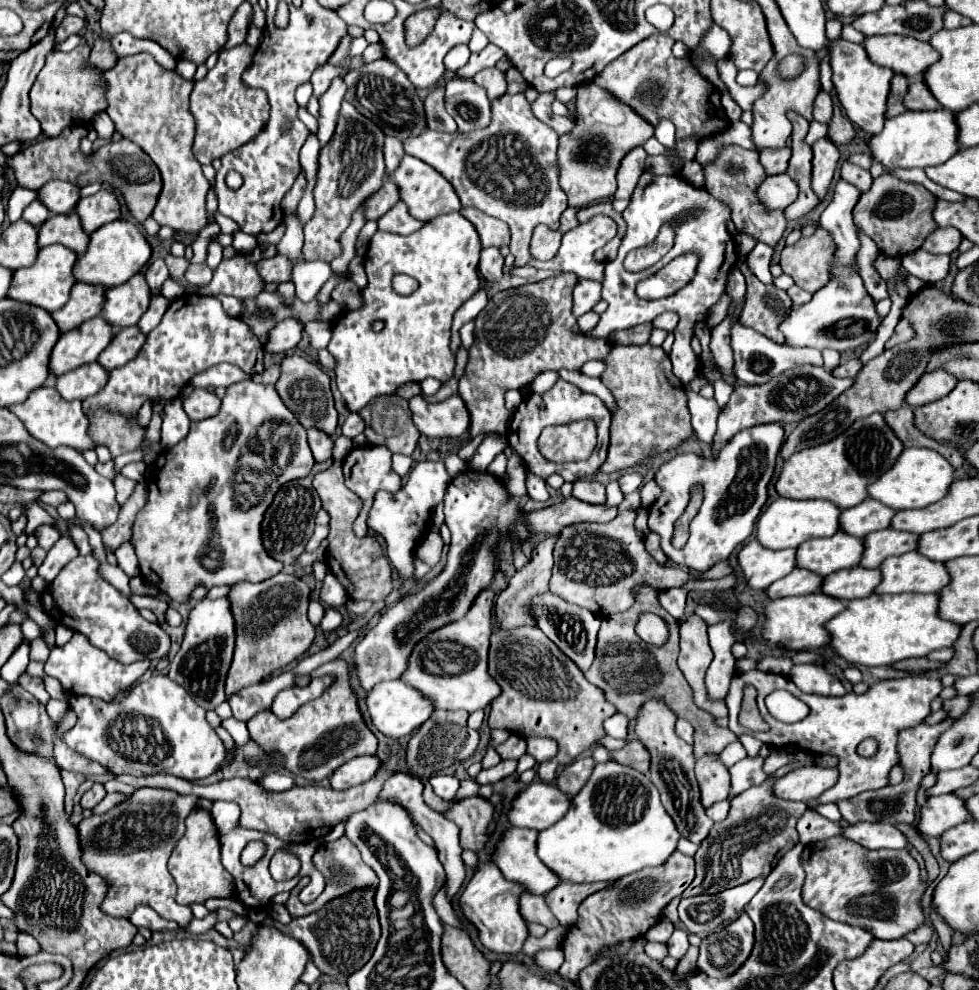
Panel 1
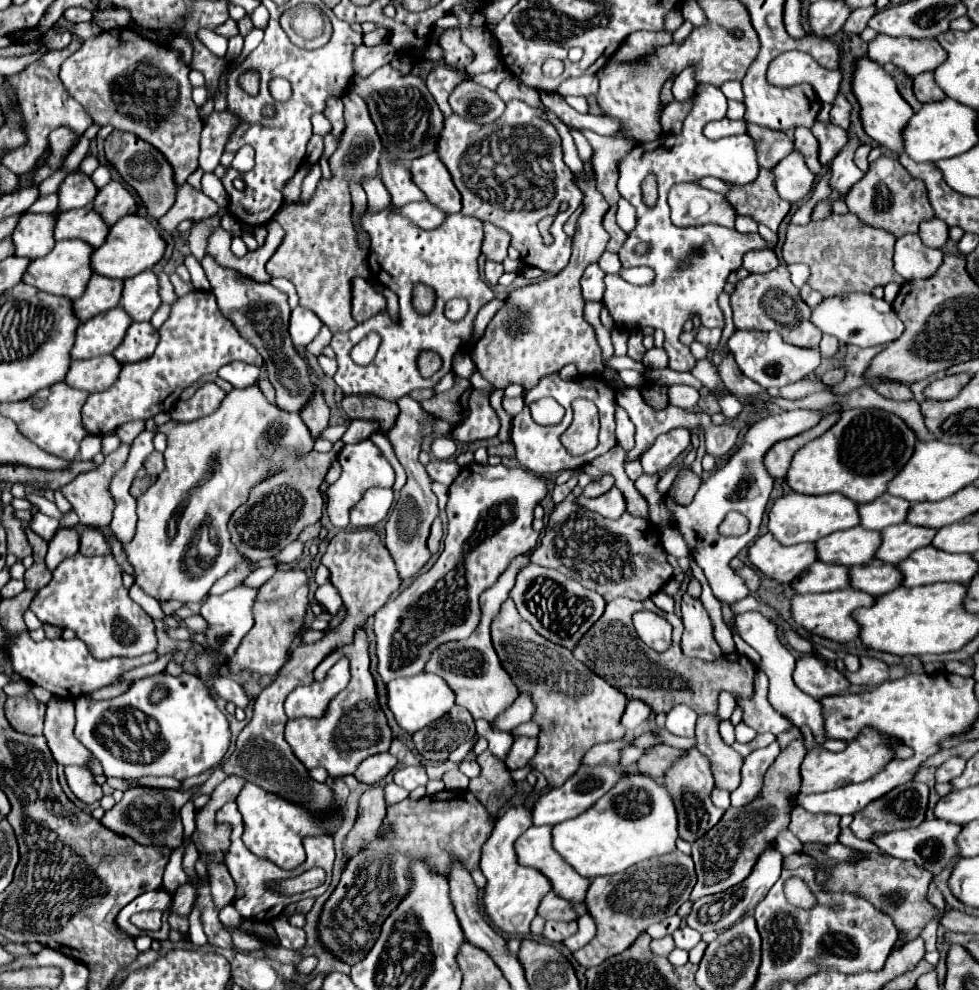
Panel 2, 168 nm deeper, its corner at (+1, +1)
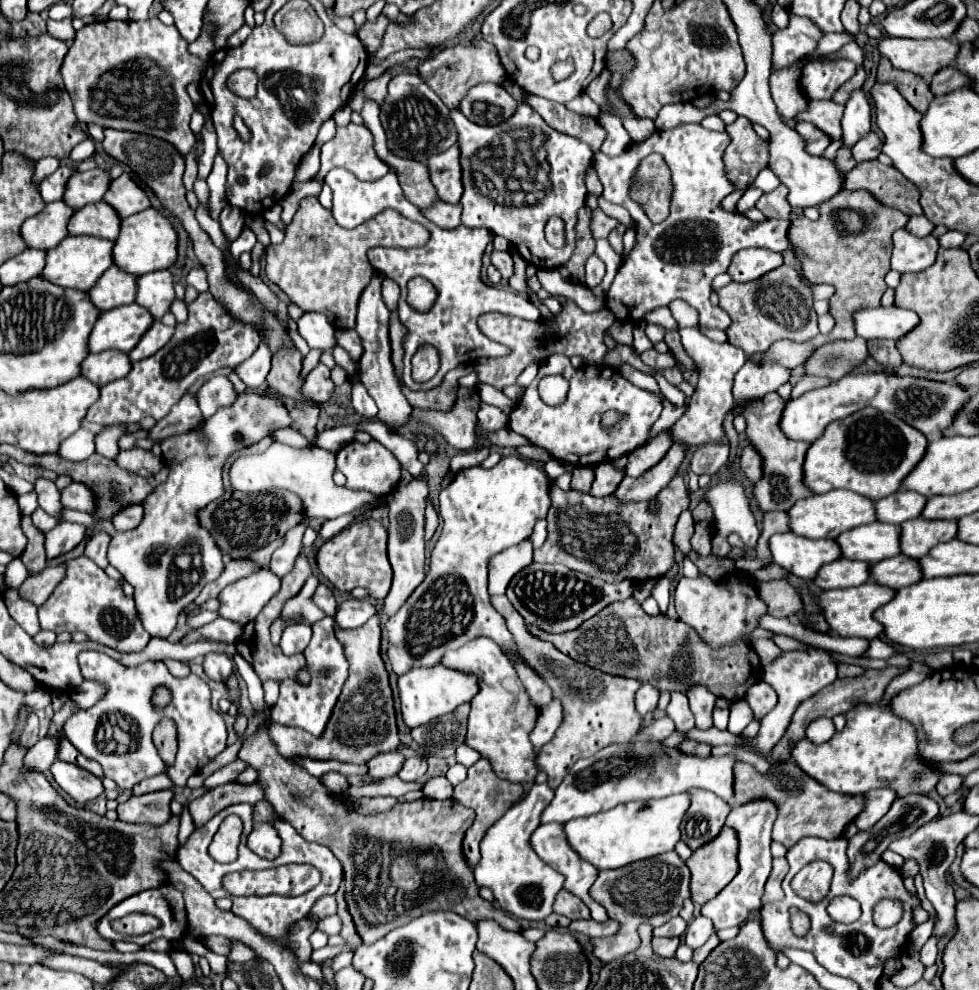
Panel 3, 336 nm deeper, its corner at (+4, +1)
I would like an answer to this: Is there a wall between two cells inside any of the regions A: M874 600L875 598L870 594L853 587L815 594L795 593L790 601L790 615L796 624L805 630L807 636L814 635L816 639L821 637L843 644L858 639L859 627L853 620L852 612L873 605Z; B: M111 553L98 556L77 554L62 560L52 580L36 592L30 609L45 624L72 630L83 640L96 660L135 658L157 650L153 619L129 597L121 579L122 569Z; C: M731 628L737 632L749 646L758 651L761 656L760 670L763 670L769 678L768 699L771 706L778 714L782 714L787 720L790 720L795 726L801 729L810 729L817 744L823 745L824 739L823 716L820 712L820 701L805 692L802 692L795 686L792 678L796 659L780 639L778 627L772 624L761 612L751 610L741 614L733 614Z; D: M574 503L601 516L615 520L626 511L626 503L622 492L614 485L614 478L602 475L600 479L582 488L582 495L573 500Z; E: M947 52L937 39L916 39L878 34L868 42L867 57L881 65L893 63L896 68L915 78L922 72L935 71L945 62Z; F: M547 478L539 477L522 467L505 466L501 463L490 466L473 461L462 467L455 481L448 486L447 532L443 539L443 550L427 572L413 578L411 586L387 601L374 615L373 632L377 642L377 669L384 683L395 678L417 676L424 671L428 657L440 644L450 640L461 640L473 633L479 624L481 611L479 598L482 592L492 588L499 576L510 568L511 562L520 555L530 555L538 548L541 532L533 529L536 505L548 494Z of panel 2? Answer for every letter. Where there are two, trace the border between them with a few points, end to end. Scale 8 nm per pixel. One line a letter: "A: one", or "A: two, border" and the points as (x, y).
A: one
B: one
C: one
D: two, border (614, 485), (595, 497), (581, 495)
E: one
F: one

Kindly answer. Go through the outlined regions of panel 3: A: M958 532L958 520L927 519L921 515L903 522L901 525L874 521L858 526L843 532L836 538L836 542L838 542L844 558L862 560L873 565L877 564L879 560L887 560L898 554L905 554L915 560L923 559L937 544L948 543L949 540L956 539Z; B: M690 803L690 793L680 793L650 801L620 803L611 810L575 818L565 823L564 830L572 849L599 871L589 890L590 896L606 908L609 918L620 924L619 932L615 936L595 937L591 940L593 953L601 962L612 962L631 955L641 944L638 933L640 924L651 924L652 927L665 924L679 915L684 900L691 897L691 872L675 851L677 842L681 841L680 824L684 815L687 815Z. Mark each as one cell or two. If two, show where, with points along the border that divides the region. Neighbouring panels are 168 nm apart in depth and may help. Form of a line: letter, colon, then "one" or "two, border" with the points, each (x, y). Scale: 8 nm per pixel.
A: two, border (901, 525), (899, 537), (901, 553)
B: two, border (674, 851), (666, 851), (652, 857), (637, 859), (619, 867), (601, 869), (599, 871)

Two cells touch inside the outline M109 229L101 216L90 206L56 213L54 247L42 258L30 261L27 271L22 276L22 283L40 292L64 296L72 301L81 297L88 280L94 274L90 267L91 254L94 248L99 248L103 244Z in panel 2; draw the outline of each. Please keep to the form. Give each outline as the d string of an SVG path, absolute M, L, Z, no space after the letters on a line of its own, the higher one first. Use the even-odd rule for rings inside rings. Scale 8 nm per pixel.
M87 206L68 212L56 213L55 241L78 239L90 244L93 249L103 244L110 227L101 216Z
M78 239L56 241L51 252L42 258L30 261L27 271L22 276L22 283L38 289L40 292L64 296L74 301L83 295L88 280L94 274L90 267L93 250L90 244Z

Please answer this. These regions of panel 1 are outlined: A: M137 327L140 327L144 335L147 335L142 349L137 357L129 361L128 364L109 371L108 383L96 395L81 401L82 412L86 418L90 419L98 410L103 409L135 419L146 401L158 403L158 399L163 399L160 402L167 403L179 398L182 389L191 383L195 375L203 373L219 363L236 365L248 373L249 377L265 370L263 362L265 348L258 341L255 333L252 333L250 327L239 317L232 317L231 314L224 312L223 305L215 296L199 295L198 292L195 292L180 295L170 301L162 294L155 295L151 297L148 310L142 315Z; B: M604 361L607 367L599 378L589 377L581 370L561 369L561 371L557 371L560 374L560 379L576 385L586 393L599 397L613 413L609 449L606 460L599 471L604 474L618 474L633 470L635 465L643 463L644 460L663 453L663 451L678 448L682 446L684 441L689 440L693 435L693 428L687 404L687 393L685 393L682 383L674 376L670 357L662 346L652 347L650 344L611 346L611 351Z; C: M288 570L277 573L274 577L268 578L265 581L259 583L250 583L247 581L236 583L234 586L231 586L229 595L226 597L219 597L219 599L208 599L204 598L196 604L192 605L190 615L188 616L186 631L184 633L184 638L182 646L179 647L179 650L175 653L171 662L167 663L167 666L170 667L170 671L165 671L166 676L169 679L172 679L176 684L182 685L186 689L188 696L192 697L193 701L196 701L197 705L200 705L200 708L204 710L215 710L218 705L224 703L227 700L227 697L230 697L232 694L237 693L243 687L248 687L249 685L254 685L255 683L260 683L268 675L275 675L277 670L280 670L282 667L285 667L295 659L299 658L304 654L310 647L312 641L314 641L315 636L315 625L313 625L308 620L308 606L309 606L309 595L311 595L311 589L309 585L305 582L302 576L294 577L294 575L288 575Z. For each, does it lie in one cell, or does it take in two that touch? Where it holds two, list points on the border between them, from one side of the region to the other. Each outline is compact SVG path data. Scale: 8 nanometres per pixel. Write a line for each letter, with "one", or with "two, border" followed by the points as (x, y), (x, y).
A: two, border (171, 301), (160, 321), (147, 336)
B: two, border (598, 378), (615, 399), (616, 410), (613, 414)
C: two, border (228, 595), (235, 624), (235, 640), (231, 663), (224, 680), (224, 692), (227, 696)

